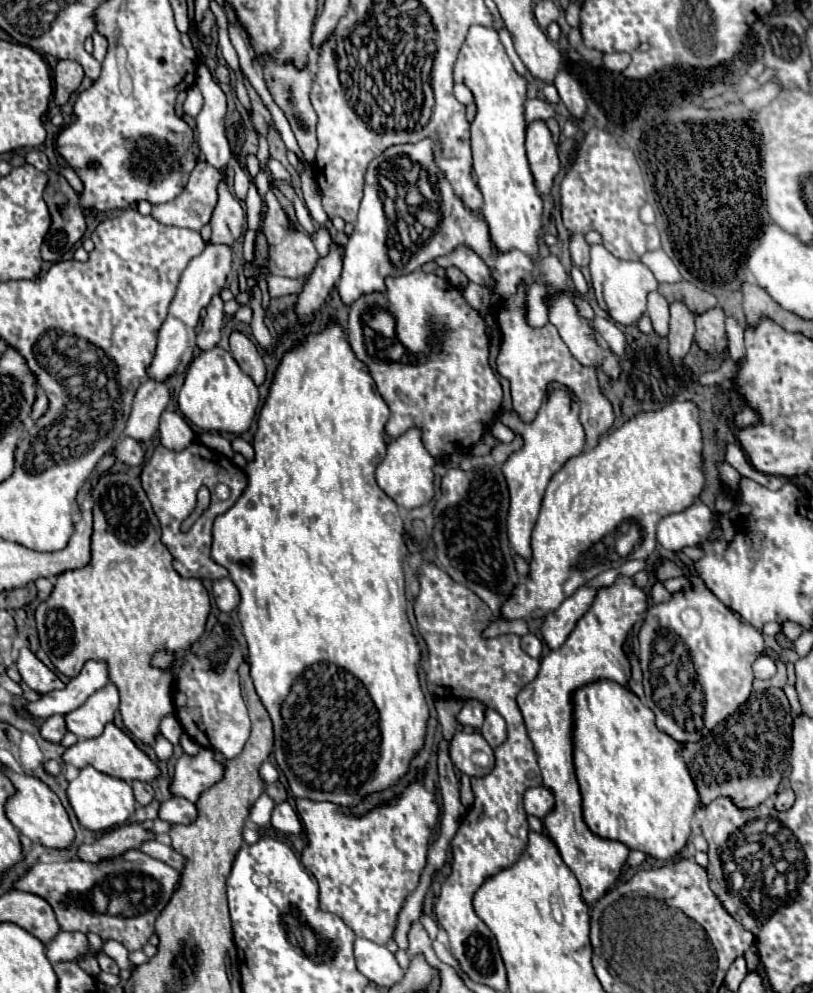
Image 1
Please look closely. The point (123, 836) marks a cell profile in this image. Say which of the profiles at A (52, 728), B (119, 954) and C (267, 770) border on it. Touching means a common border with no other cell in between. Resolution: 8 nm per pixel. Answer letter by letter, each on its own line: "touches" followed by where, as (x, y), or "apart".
A: apart
B: apart
C: apart

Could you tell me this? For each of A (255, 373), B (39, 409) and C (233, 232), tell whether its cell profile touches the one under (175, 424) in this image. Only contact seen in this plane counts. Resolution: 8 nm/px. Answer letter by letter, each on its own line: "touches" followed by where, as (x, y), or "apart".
A: apart
B: apart
C: apart

